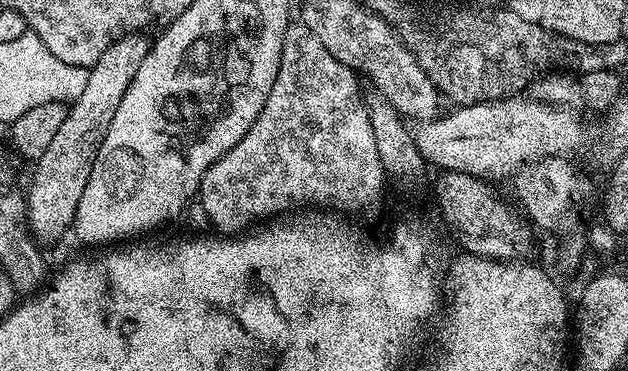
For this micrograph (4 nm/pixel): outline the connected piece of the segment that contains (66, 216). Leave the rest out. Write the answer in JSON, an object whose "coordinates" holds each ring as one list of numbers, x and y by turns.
{"coordinates":[[139,33,121,37,90,66,82,94,72,100,65,121,55,132,47,149,36,158,25,196,27,227,38,244,53,243,65,233,68,234,102,139,110,129,111,120,114,119,127,87,149,53,150,40,143,37,145,36]]}

